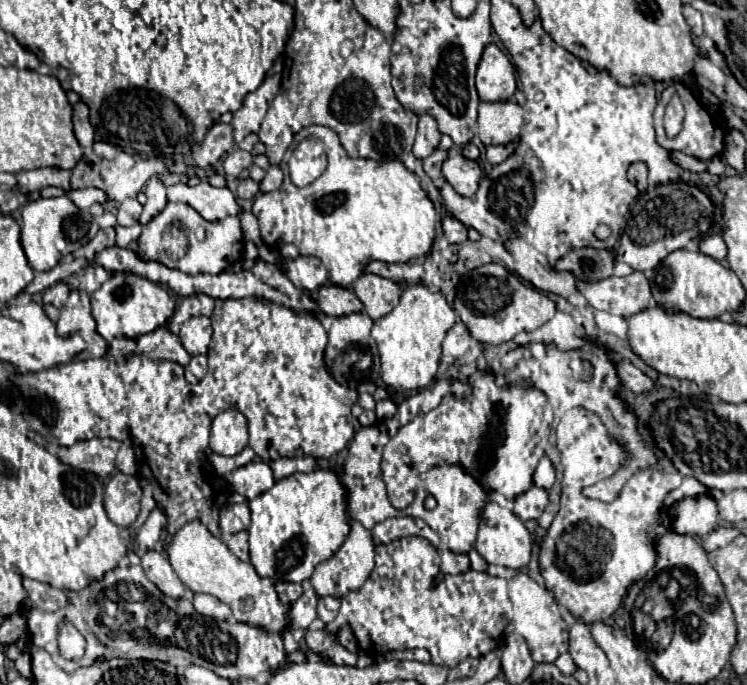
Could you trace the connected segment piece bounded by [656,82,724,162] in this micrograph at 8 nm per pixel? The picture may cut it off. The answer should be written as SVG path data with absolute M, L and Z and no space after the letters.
M672 82L662 92L662 96L674 94L674 92L678 92L678 96L682 98L684 108L686 108L684 128L672 140L668 140L664 136L658 136L656 138L658 144L666 150L678 150L678 152L694 156L702 162L710 162L724 148L720 126L716 122L712 122L708 108L690 92L688 86L684 86L682 82Z

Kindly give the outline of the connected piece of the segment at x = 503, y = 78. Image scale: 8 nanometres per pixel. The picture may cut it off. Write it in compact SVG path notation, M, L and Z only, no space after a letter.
M494 44L482 54L476 72L476 88L482 102L506 102L516 92L514 66Z

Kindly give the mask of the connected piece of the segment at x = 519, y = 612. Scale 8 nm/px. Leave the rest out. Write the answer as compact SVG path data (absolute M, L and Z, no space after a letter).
M512 572L508 580L508 590L510 590L510 600L512 600L512 626L514 632L524 636L532 660L534 662L554 662L558 656L568 652L568 626L560 616L560 610L552 598L552 594L538 586L528 574L522 572Z

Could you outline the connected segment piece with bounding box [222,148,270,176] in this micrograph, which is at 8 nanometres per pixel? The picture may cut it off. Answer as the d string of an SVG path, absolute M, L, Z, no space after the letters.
M234 150L234 152L228 152L228 156L224 158L222 162L222 168L226 174L232 174L232 176L238 176L242 168L250 168L252 164L260 166L260 168L268 168L268 158L266 156L252 156L250 152L244 152L244 150Z

